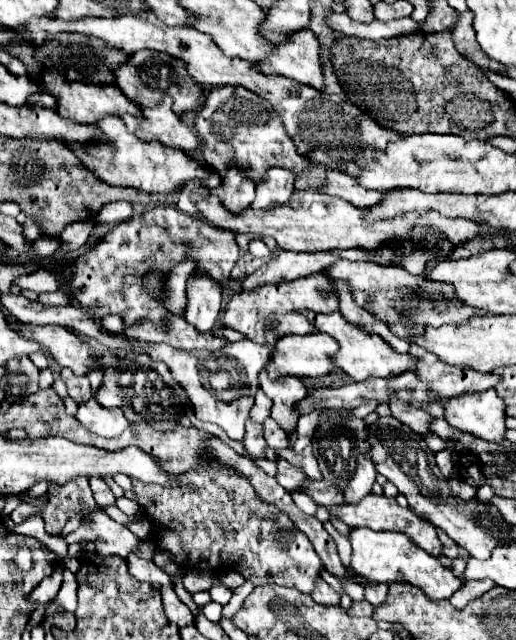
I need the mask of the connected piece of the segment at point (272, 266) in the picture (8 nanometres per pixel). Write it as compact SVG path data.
M281 251L275 259L271 259L261 271L247 275L241 281L243 291L251 291L263 283L281 283L299 277L307 277L311 273L323 271L327 265L339 261L341 257L335 253L293 253Z

